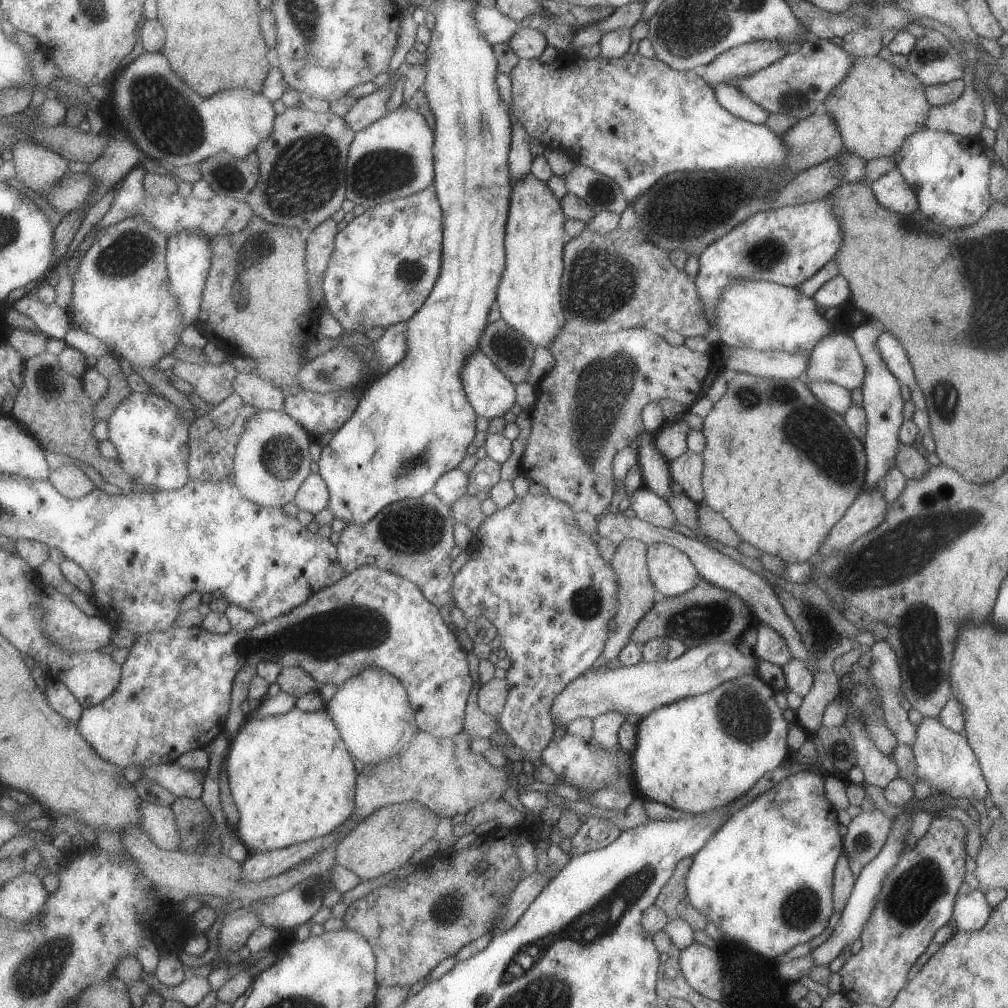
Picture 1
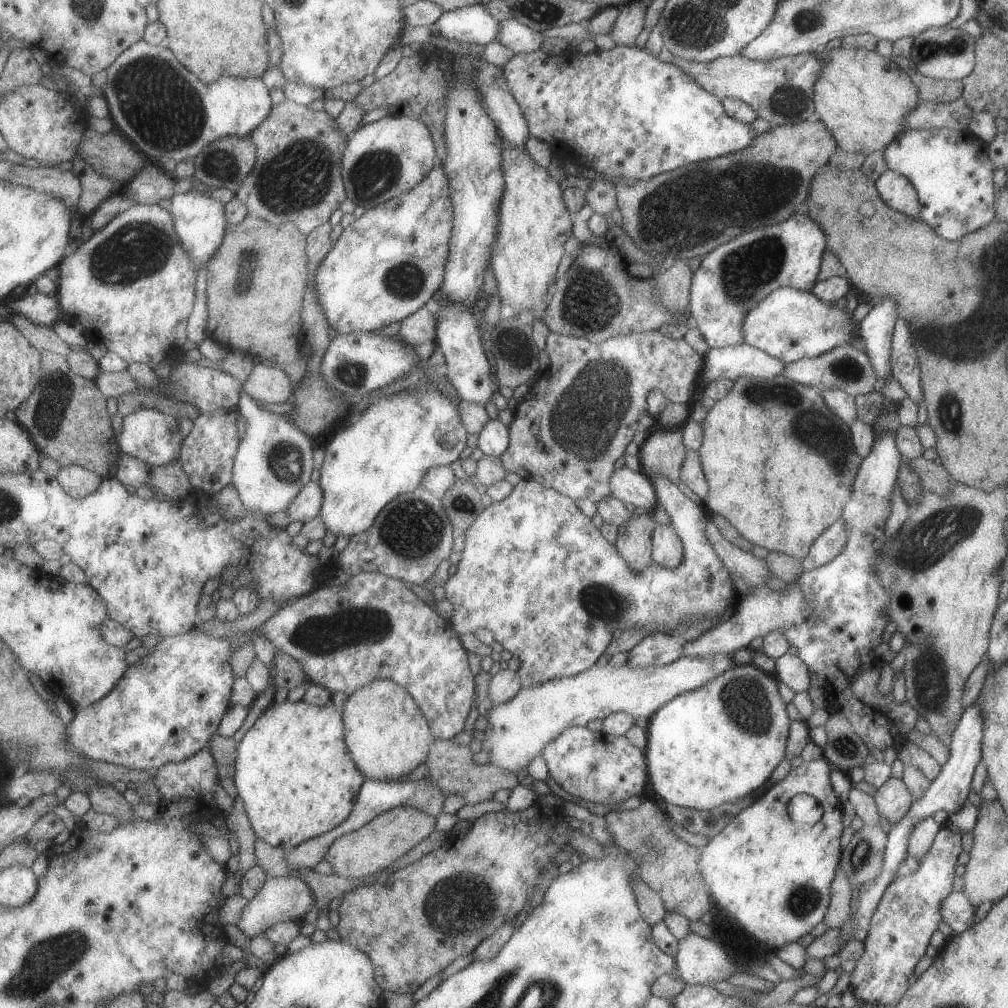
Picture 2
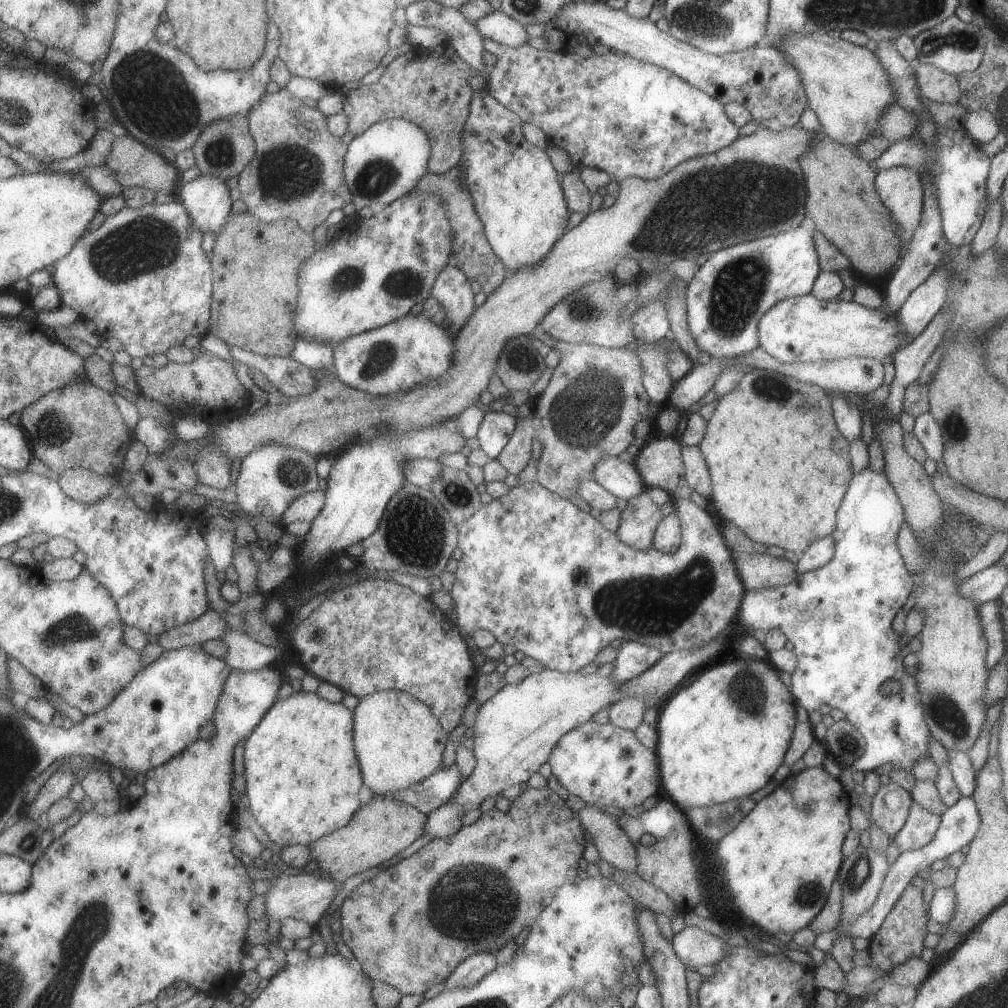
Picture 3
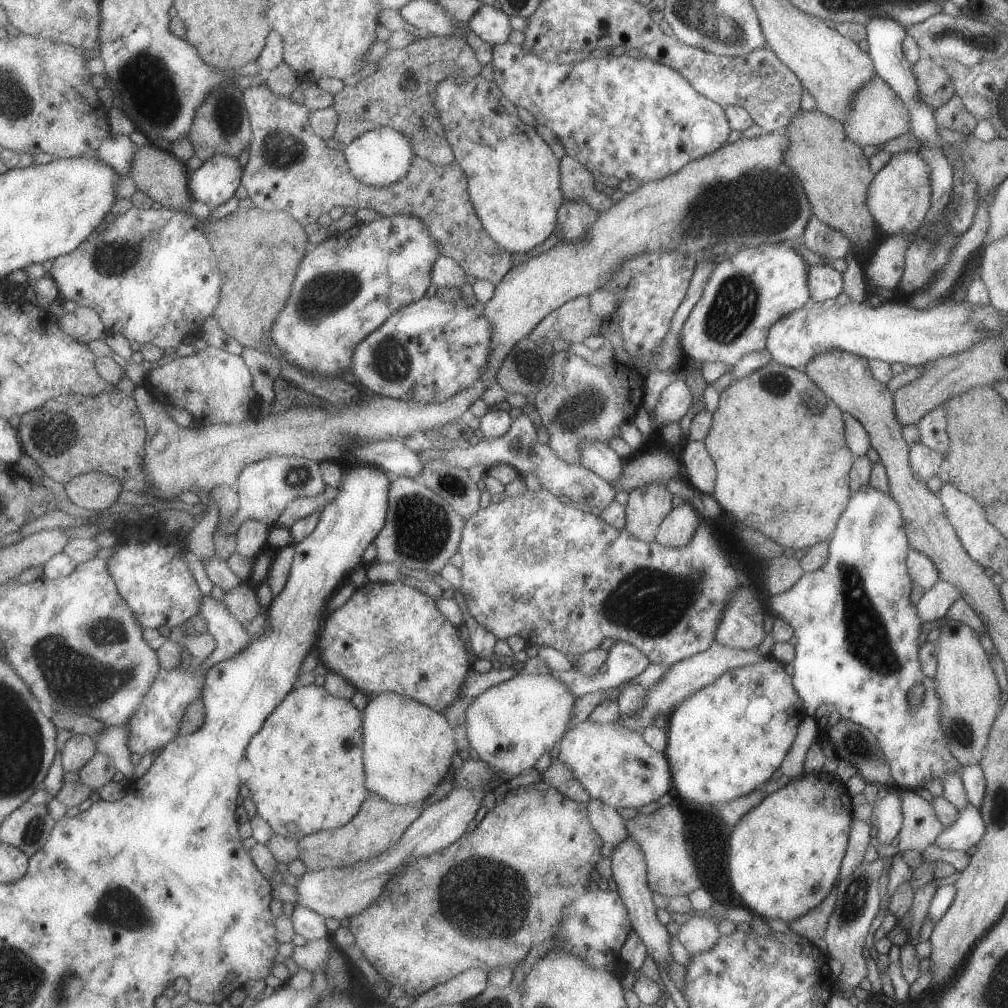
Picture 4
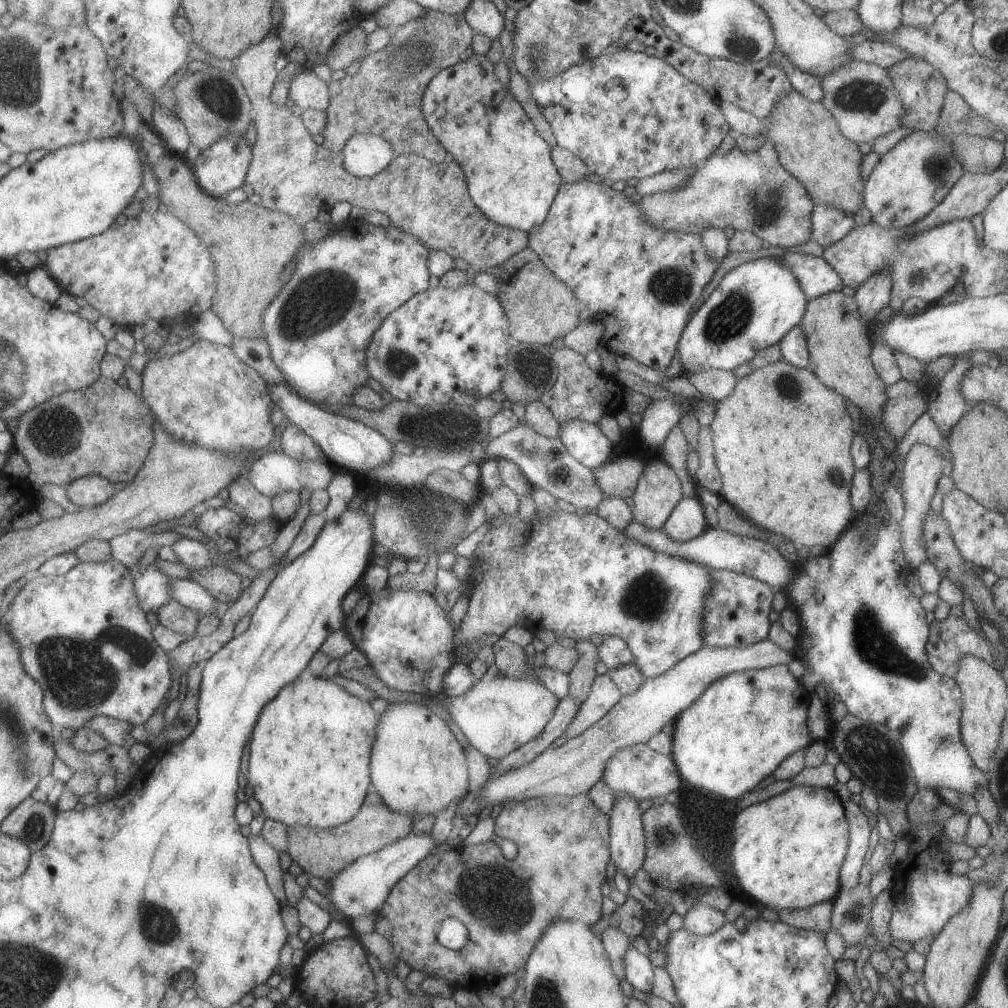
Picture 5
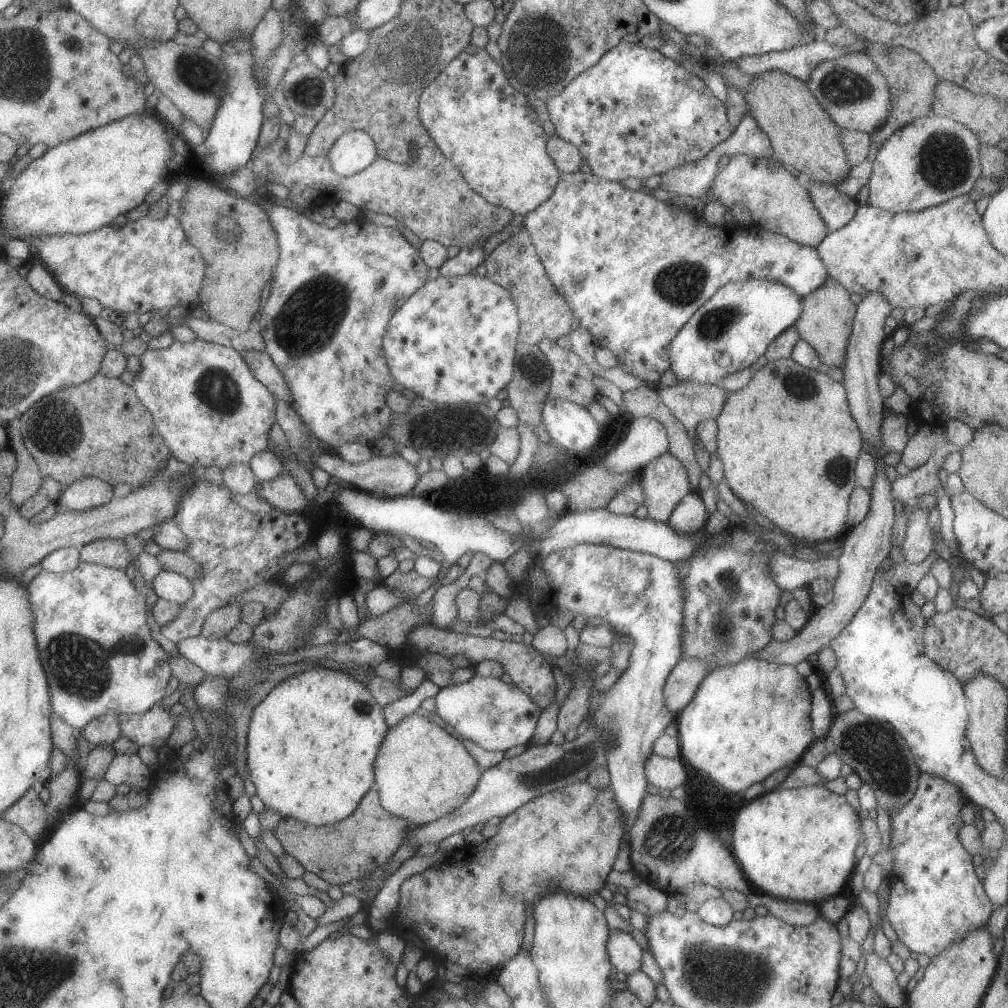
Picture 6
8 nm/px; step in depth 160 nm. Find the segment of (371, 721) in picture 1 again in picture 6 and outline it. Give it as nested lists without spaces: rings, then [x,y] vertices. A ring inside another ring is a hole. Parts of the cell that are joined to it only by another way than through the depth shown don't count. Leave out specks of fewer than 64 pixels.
[[[417,710],[391,728],[381,745],[376,760],[376,789],[380,791],[381,802],[389,812],[408,820],[411,826],[418,827],[439,820],[463,807],[477,790],[483,772],[478,760],[460,738]]]

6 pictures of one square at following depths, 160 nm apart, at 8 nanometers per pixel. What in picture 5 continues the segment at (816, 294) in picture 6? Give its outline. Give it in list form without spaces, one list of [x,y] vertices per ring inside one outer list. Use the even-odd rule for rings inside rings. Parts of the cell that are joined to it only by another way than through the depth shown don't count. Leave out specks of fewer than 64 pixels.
[[[841,291],[828,292],[807,299],[798,327],[805,335],[811,372],[826,387],[832,388],[845,400],[853,402],[859,408],[861,416],[867,417],[870,423],[874,424],[874,431],[880,438],[888,457],[897,443],[880,425],[880,412],[885,399],[887,399],[884,392],[885,384],[873,368],[870,359],[872,342],[868,337],[866,326],[860,319],[855,299],[843,295]]]

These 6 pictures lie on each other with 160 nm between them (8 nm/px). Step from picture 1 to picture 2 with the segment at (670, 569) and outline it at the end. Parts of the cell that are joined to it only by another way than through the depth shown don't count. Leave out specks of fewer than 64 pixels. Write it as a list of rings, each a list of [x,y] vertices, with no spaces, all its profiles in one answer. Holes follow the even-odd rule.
[[[656,523],[651,533],[652,562],[659,567],[675,568],[681,562],[683,547],[674,528],[670,524]]]

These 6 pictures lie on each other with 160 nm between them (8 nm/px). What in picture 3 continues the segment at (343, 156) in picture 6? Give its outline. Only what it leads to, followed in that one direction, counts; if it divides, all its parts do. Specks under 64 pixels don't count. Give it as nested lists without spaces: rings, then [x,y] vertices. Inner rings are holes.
[[[387,119],[375,123],[367,132],[354,137],[348,146],[345,158],[345,178],[352,192],[356,210],[367,207],[379,213],[394,200],[412,193],[421,182],[421,178],[429,174],[429,162],[432,157],[429,134],[421,126],[407,119]]]

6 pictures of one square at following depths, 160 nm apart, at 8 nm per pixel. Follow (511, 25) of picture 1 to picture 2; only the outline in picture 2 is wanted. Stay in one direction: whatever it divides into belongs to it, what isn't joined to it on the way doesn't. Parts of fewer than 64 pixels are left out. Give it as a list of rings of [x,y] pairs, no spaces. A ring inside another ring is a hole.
[[[481,4],[461,7],[454,11],[444,11],[436,22],[438,35],[444,40],[475,42],[487,46],[500,31],[500,21]]]

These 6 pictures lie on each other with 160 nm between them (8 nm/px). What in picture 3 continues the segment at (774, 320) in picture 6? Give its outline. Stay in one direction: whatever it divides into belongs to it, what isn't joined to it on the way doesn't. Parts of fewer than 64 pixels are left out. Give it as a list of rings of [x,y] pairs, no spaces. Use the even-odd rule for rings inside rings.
[[[806,223],[784,233],[719,249],[709,256],[695,272],[685,291],[686,327],[699,351],[707,352],[711,357],[735,359],[758,347],[760,318],[776,302],[808,295],[821,271],[811,235],[811,226]]]

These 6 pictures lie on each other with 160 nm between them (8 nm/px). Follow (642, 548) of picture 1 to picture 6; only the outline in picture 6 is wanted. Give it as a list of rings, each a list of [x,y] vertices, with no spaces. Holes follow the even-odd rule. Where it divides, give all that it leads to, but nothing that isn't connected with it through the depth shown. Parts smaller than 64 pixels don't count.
[[[669,451],[652,458],[637,475],[640,478],[640,485],[644,494],[642,504],[646,508],[646,516],[654,521],[666,523],[677,503],[687,493],[691,492],[685,468],[678,462],[677,457],[674,457]]]

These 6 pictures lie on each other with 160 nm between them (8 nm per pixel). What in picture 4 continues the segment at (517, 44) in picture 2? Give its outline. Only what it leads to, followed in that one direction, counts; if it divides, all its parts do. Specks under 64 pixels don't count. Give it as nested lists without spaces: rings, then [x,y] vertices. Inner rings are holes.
[[[483,5],[467,24],[475,34],[492,45],[506,43],[513,32],[509,15],[502,8],[493,5]]]

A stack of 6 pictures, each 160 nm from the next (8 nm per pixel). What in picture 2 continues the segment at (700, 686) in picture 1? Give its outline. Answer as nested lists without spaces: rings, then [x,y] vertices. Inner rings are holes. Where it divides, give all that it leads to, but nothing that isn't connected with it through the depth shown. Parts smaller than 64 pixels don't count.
[[[723,653],[703,655],[702,657],[680,656],[677,660],[658,667],[621,665],[613,668],[608,664],[604,666],[593,664],[577,676],[556,678],[531,686],[523,686],[515,698],[491,708],[487,716],[488,726],[485,730],[482,748],[490,757],[489,763],[517,774],[517,772],[527,769],[539,755],[544,754],[545,747],[571,727],[585,727],[590,720],[595,720],[595,718],[601,720],[616,712],[629,713],[633,718],[643,716],[643,718],[649,719],[658,708],[661,708],[661,705],[669,702],[674,696],[704,685],[708,680],[733,665],[731,656]]]

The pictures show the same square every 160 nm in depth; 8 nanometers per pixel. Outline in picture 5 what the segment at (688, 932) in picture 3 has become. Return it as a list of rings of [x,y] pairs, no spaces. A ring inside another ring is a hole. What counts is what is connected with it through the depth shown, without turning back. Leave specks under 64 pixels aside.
[[[695,904],[690,906],[683,917],[683,928],[697,936],[712,935],[725,923],[723,912],[708,907],[707,905]]]

